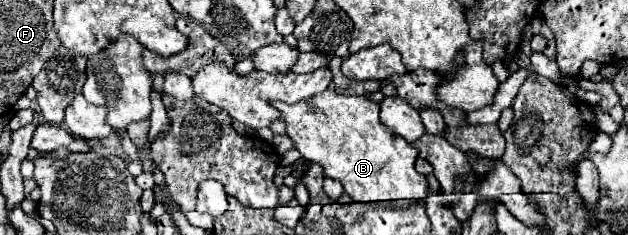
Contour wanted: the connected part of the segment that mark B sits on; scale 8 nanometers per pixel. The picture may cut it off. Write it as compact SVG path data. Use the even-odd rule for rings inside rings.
M326 90L314 96L312 102L274 102L272 106L282 112L286 134L294 140L302 158L320 164L326 178L340 180L352 202L400 202L426 198L430 194L426 176L418 174L414 168L418 158L416 148L384 128L378 102Z

